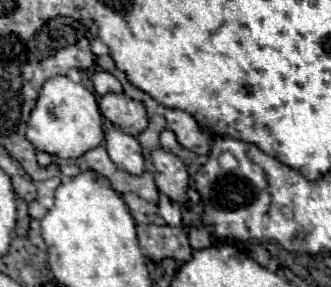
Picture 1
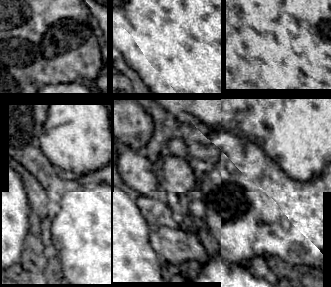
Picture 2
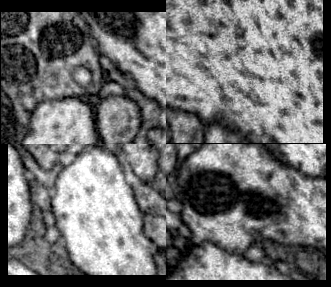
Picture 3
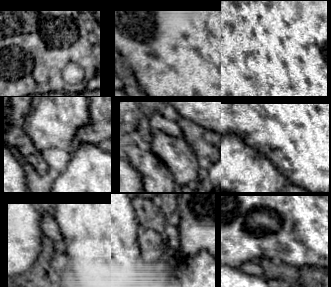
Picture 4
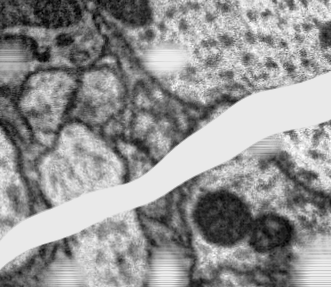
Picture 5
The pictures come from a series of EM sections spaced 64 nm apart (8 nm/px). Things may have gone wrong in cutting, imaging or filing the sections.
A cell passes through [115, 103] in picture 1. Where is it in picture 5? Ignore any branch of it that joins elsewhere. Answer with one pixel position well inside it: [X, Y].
[101, 95]

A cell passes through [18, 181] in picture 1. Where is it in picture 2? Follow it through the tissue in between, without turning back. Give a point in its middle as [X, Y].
[38, 201]

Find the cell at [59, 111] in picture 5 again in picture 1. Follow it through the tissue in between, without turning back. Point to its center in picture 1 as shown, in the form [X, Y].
[66, 121]

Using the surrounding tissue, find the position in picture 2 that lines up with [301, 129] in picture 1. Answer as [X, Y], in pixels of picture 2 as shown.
[296, 124]

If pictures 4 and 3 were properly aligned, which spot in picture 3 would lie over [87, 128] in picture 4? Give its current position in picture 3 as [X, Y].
[86, 143]

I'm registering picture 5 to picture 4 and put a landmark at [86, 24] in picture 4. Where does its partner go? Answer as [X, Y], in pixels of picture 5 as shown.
[88, 6]

